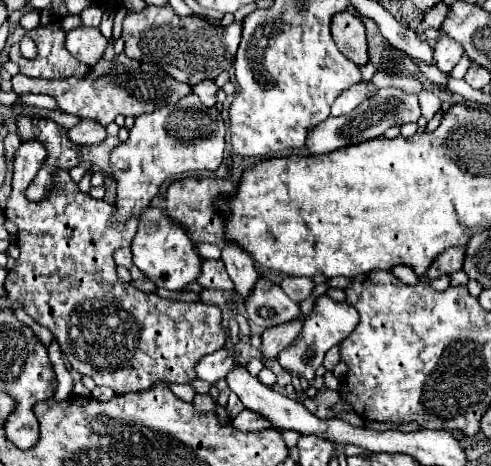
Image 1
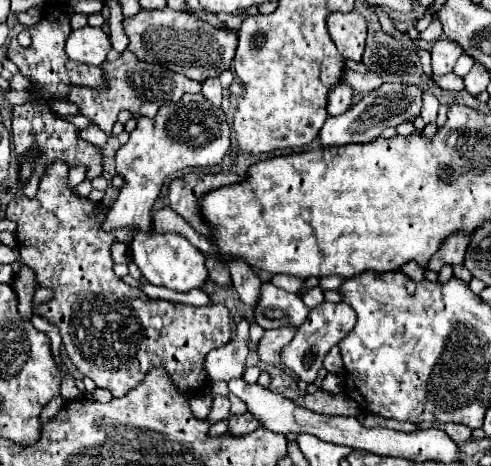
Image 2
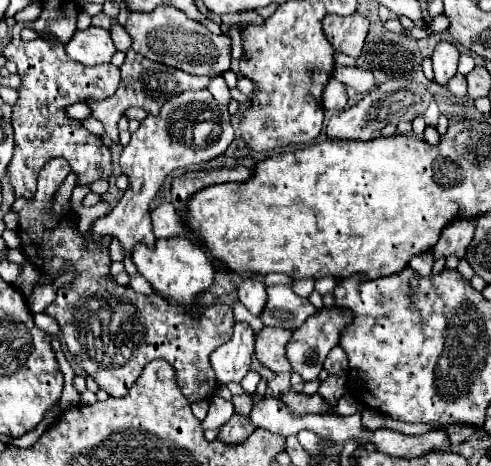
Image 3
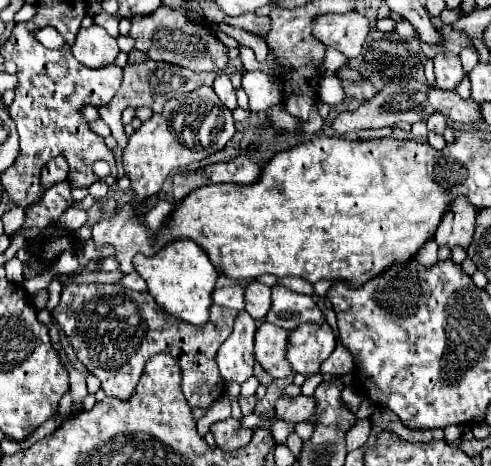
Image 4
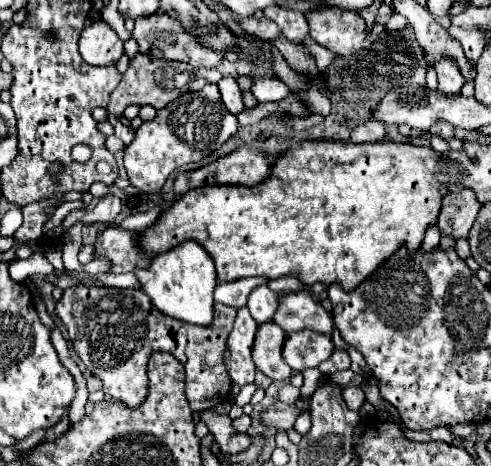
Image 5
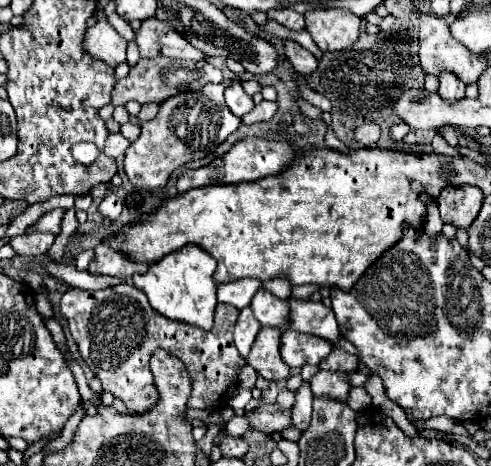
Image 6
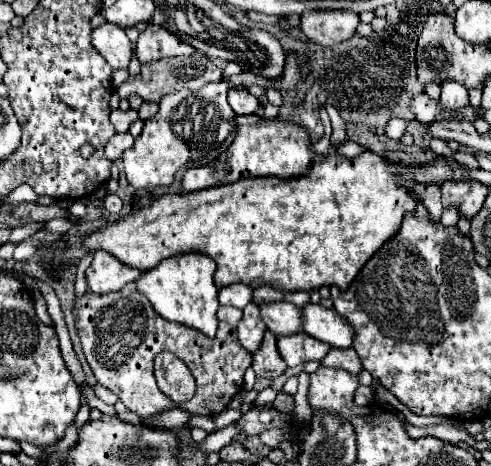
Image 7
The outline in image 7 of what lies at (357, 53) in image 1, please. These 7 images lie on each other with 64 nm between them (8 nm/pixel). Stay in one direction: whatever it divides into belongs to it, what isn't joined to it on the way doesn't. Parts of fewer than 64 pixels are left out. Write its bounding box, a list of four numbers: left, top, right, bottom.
[298,12,358,48]

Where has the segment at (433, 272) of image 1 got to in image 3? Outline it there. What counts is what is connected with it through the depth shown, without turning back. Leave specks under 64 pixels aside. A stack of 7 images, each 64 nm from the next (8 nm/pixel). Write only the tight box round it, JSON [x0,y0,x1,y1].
[434,218,474,258]

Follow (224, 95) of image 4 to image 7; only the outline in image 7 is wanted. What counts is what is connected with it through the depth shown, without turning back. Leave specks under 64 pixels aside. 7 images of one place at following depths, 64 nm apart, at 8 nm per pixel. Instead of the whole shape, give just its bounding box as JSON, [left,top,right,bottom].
[228,90,260,114]

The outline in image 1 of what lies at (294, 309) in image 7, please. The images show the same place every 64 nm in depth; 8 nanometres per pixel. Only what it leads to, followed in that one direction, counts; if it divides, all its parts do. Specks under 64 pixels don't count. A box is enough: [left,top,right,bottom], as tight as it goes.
[222,242,258,298]

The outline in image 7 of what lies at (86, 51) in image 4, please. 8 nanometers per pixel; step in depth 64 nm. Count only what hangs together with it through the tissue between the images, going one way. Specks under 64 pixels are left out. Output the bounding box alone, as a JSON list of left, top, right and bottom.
[92,24,132,68]

